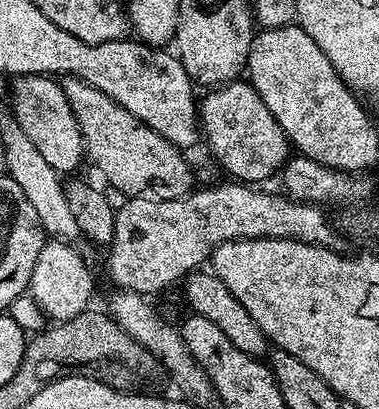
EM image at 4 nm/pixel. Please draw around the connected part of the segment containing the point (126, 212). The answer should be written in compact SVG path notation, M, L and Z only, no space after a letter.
M244 182L225 183L229 184L217 184L206 192L197 190L177 200L158 200L149 194L126 199L126 204L116 209L113 243L107 248L109 276L114 280L114 285L118 289L129 289L142 294L161 292L164 288L171 287L176 280L177 283L184 281L189 273L198 271L204 265L201 263L204 260L206 263L213 251L228 240L258 240L266 236L280 240L302 240L308 244L318 244L321 248L330 248L333 252L346 251L346 237L336 227L333 229L329 225L330 217L318 205L304 204L301 200L284 194L276 196L273 192L264 192L264 187L261 186Z

